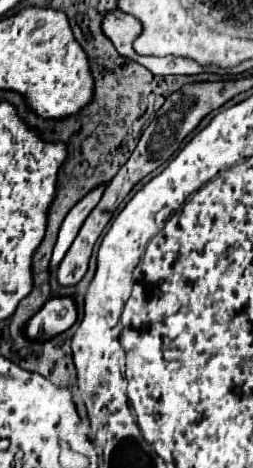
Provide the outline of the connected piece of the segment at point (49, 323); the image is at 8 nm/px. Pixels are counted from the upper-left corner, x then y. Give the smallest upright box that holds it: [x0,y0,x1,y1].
[24,297,78,339]

